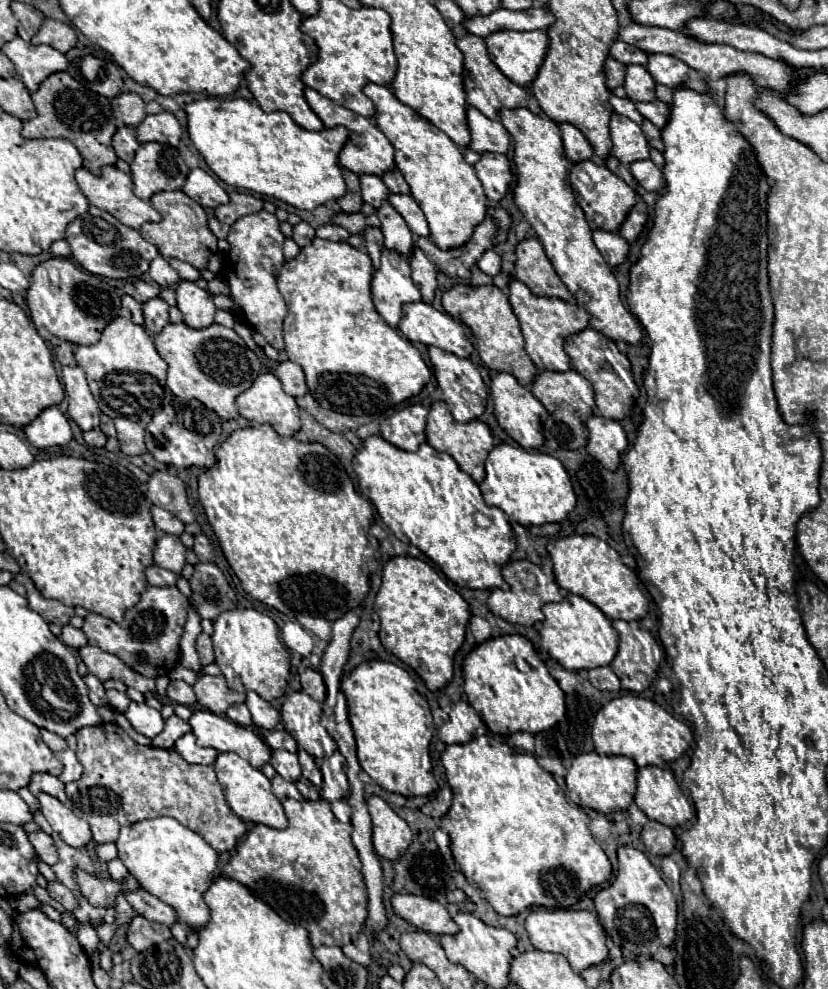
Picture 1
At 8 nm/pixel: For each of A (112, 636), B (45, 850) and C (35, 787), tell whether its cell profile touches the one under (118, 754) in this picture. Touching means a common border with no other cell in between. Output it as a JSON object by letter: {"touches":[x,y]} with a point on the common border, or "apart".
{"A":"apart","B":"apart","C":{"touches":[66,793]}}

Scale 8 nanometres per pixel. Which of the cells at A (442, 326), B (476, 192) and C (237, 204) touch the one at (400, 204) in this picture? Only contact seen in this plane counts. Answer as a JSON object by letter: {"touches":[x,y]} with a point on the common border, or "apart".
{"A":"apart","B":{"touches":[423,213]},"C":"apart"}

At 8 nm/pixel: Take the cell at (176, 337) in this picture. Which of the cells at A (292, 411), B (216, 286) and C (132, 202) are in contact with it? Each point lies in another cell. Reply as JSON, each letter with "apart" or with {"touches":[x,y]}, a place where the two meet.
{"A":{"touches":[242,392]},"B":"apart","C":"apart"}

